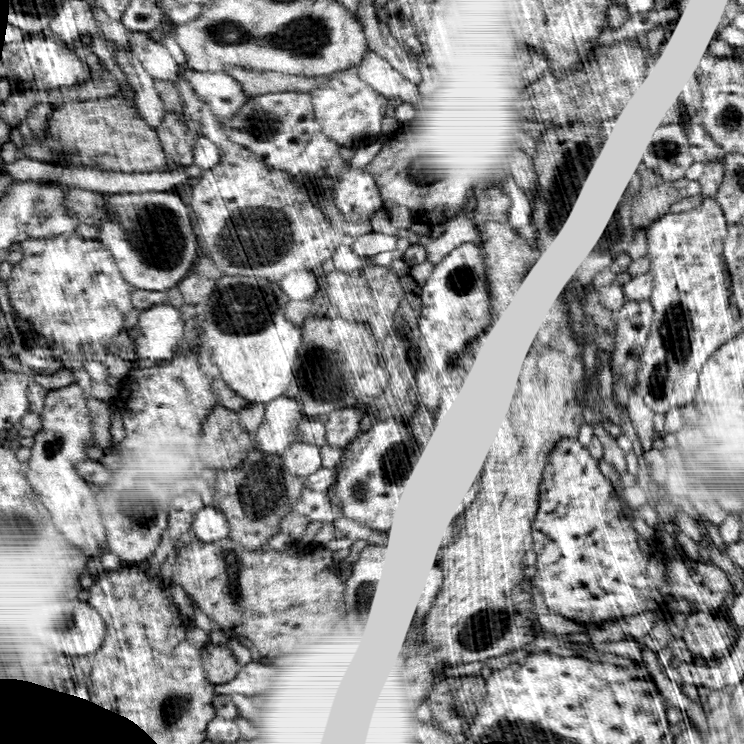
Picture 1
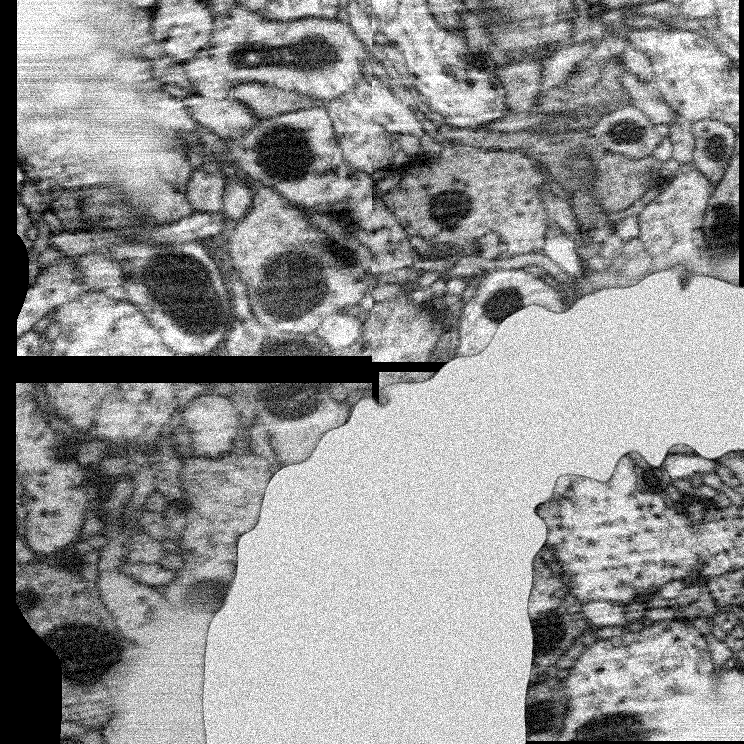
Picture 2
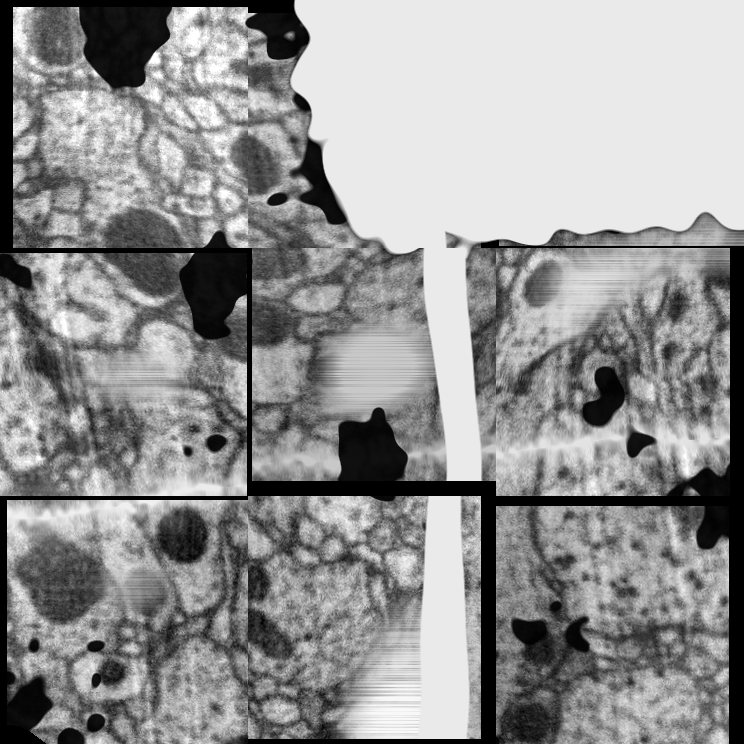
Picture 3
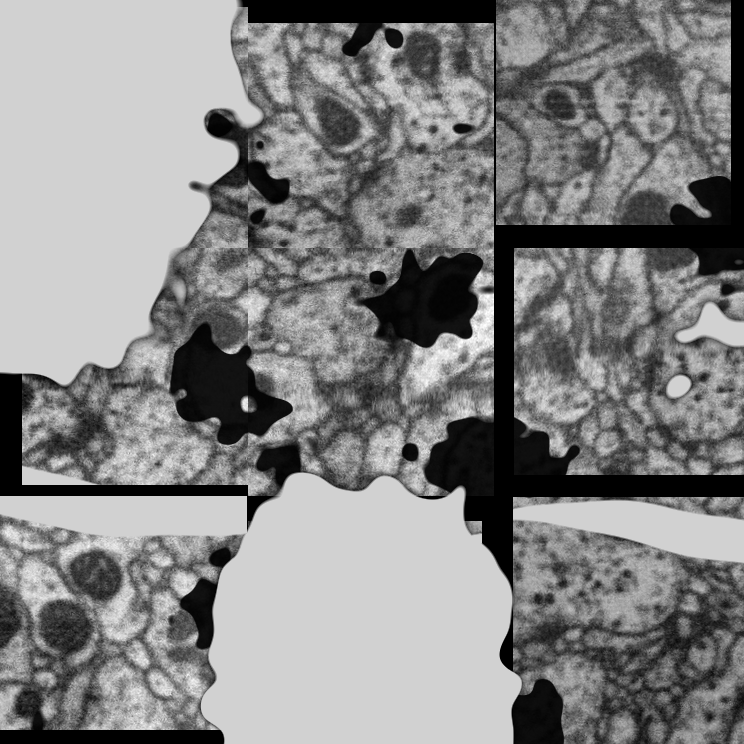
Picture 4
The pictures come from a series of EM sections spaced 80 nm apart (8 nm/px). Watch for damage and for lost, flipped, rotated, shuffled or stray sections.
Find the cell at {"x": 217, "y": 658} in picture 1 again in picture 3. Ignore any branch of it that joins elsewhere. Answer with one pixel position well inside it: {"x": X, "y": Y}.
{"x": 277, "y": 710}

